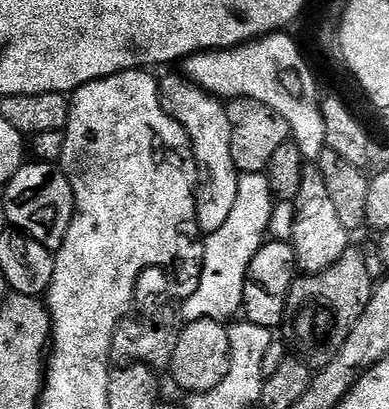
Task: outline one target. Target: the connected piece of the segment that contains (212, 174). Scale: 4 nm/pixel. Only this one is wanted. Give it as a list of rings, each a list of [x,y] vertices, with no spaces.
[[[181,74],[165,77],[162,75],[157,89],[161,95],[160,104],[163,110],[167,110],[167,114],[175,118],[179,126],[183,126],[189,141],[193,143],[200,176],[195,224],[202,228],[202,233],[213,233],[230,217],[239,189],[239,173],[235,162],[231,162],[231,122],[227,122],[227,107],[213,93],[204,92]]]

